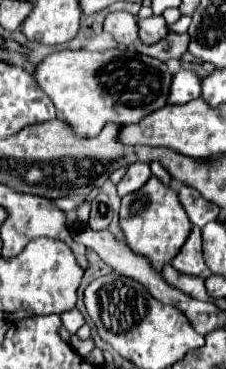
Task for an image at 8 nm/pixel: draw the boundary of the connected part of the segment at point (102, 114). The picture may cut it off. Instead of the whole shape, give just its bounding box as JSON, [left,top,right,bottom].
[36,48,172,136]

